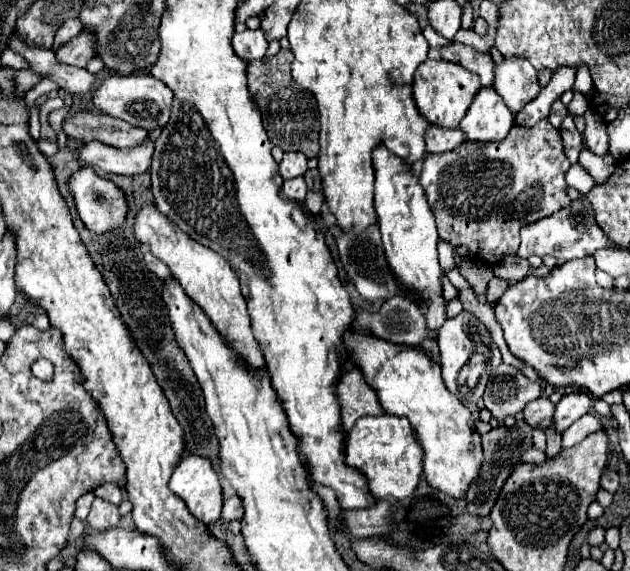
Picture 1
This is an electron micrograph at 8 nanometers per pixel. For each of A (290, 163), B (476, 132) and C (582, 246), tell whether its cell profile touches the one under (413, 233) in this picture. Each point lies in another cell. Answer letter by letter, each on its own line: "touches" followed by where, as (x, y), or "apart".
A: apart
B: apart
C: apart

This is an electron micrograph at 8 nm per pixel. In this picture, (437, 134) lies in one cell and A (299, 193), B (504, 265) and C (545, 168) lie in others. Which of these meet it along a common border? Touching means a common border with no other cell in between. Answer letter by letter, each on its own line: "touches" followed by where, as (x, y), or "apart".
A: apart
B: apart
C: touches (446, 151)

